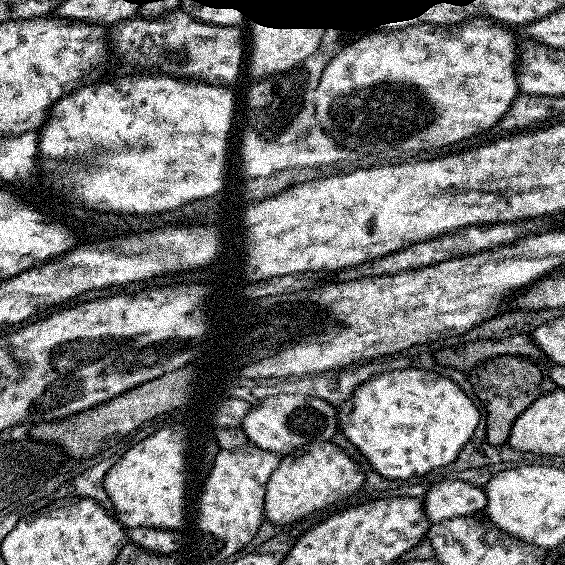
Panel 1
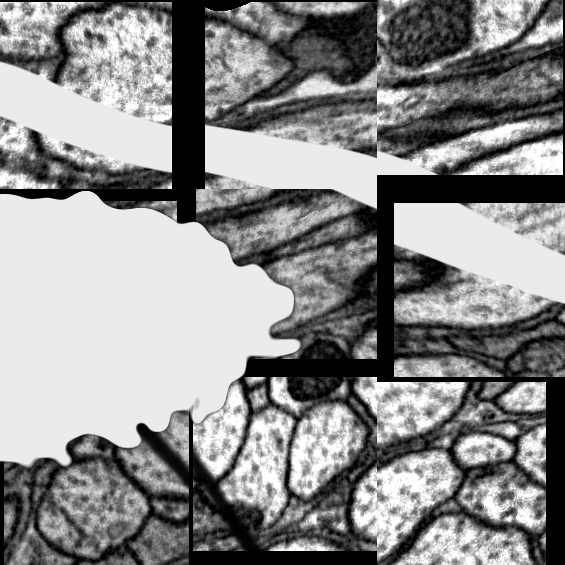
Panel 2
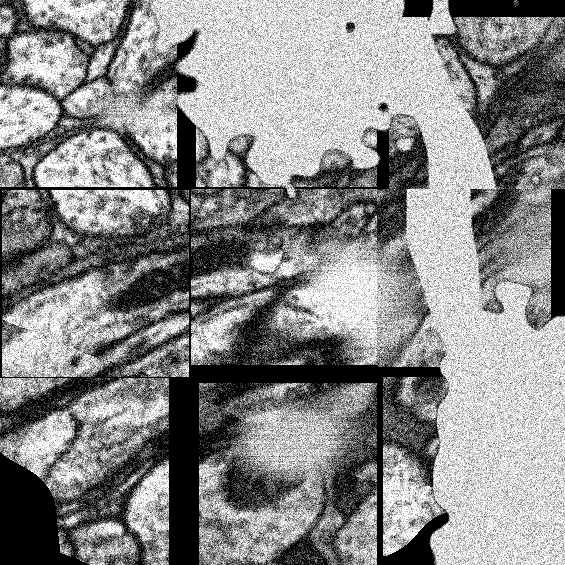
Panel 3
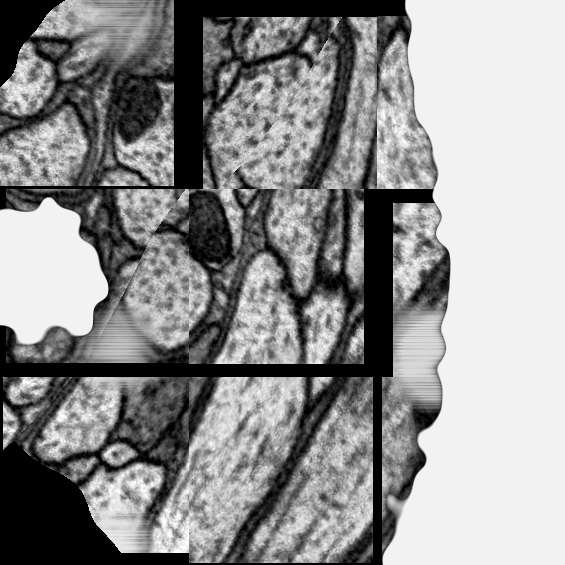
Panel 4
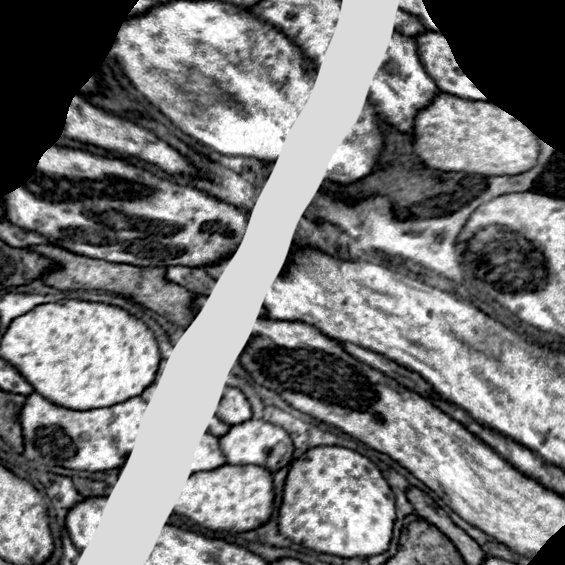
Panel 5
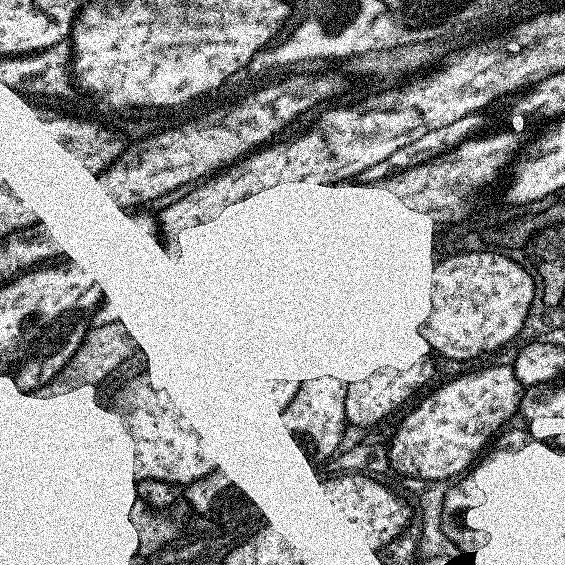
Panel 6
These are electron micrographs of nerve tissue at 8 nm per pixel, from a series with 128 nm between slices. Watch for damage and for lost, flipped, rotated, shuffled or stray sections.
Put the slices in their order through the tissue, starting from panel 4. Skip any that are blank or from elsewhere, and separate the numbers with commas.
4, 2, 6, 1, 5, 3

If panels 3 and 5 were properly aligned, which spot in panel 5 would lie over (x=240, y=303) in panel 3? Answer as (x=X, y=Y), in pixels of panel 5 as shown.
(x=375, y=342)

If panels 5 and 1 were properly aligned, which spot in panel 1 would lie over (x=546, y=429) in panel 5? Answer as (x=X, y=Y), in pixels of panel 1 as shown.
(x=508, y=199)

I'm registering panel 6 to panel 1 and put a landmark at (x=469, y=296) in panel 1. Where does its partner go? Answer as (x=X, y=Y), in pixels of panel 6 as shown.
(x=523, y=163)

